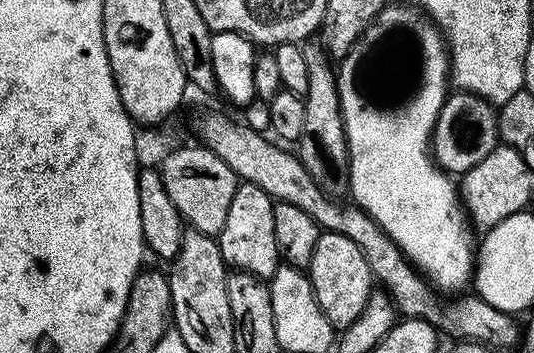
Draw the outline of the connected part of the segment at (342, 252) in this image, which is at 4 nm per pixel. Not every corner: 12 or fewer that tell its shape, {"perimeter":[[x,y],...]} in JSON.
{"perimeter":[[320,231],[313,294],[342,330],[370,300],[369,262],[345,234]]}

